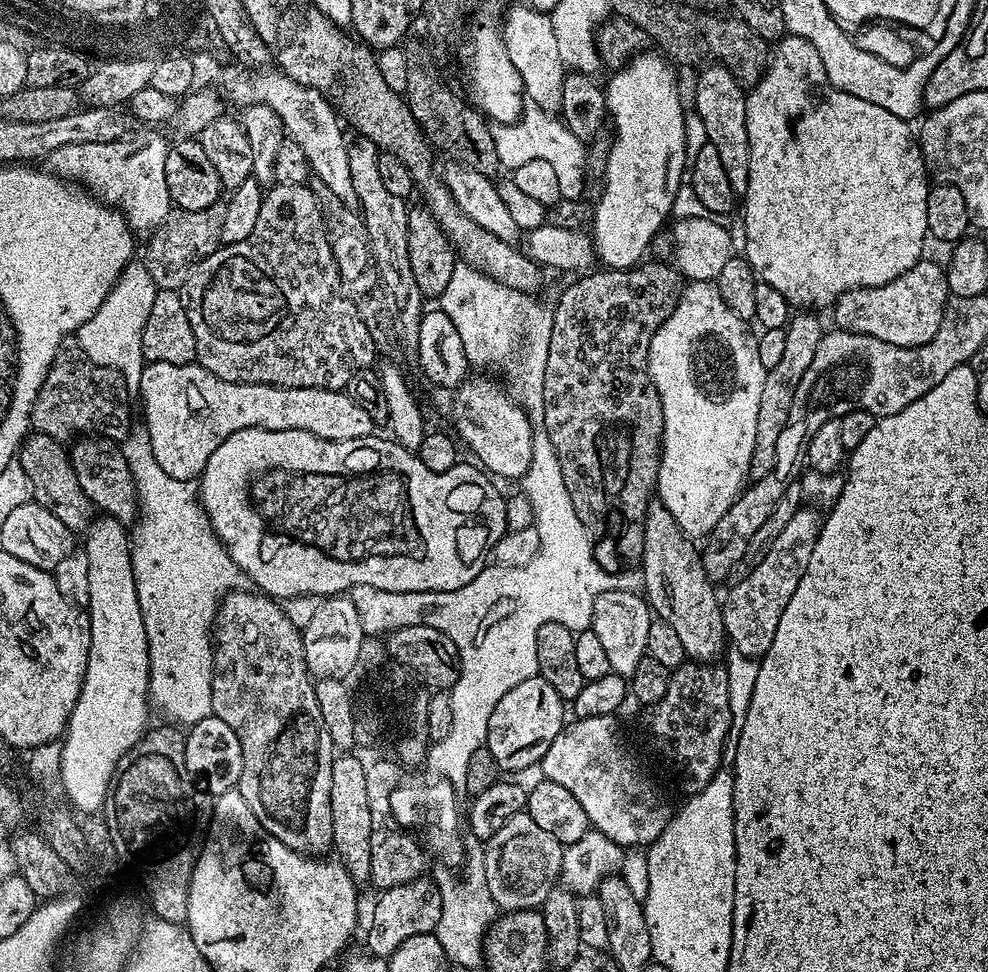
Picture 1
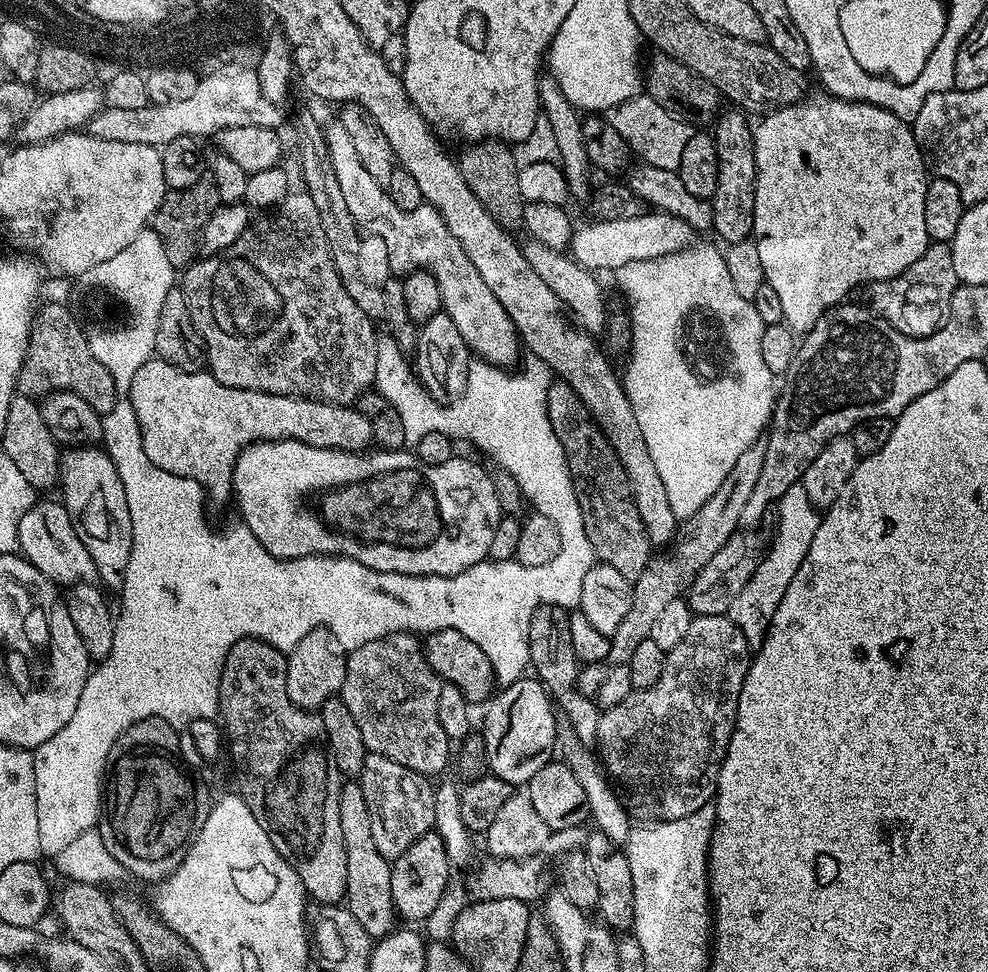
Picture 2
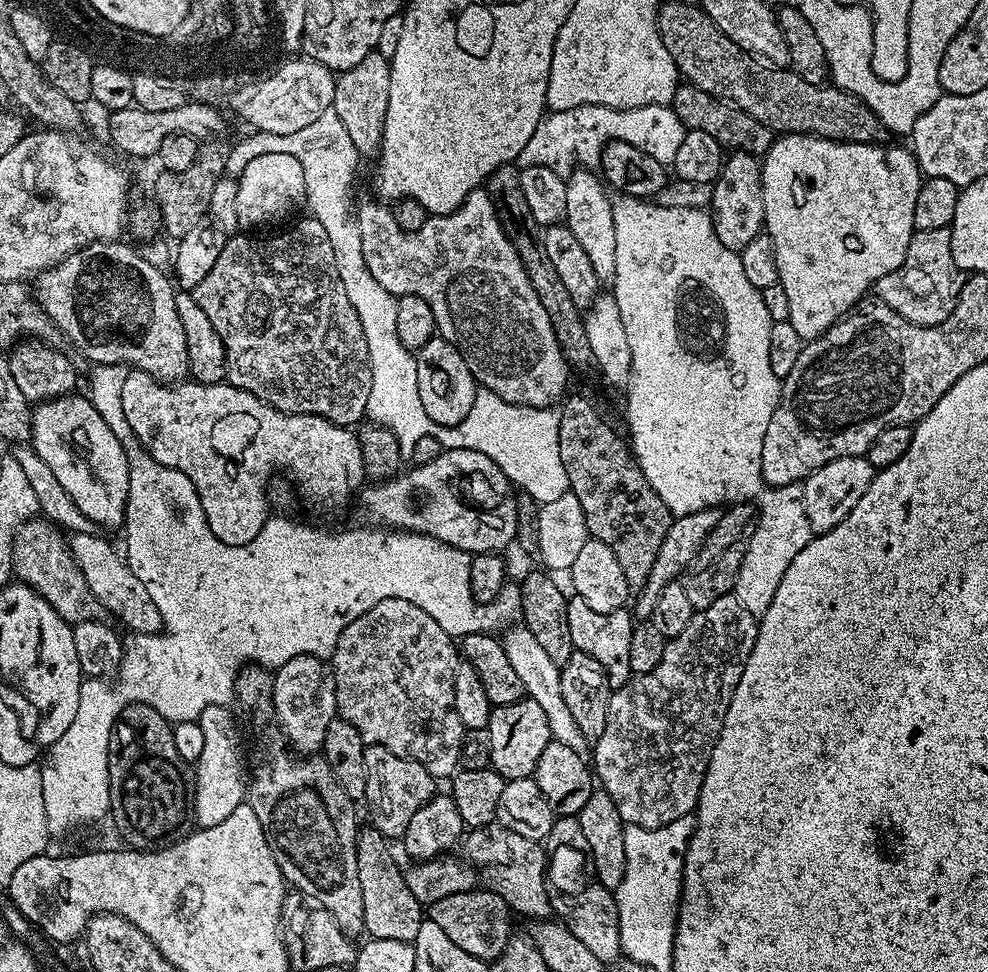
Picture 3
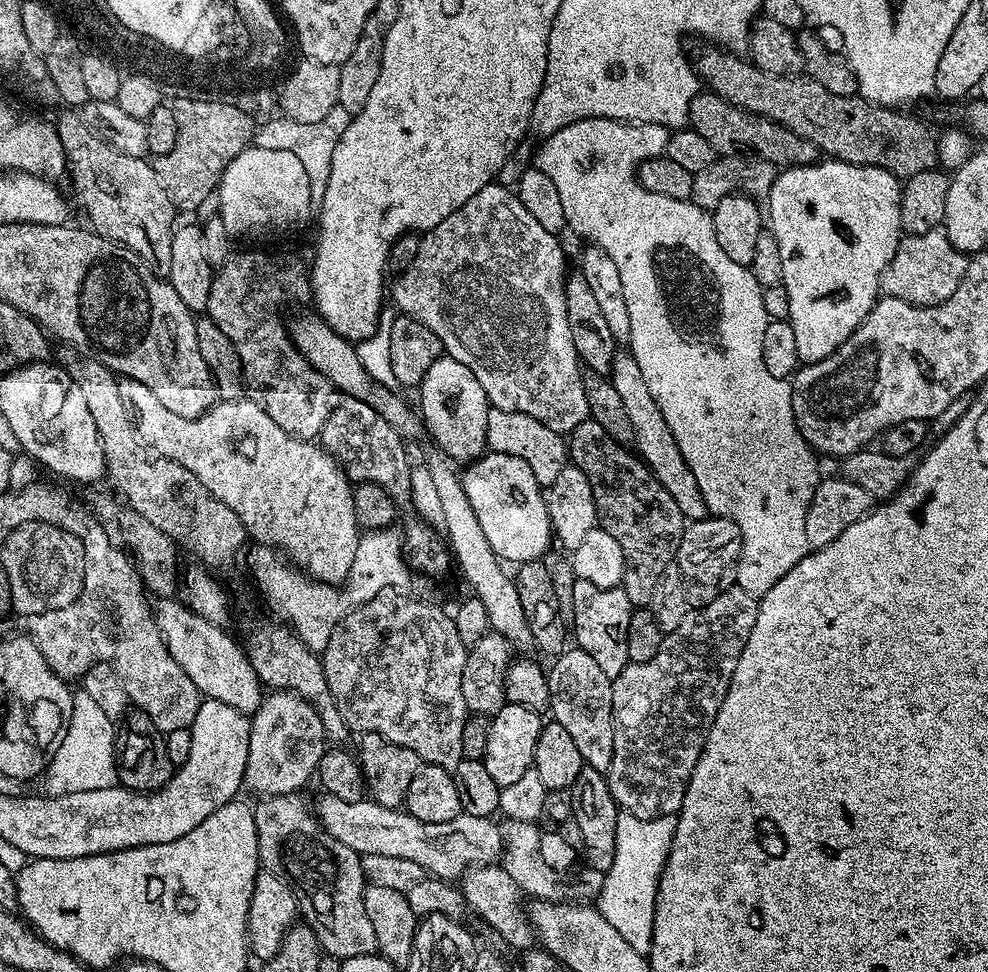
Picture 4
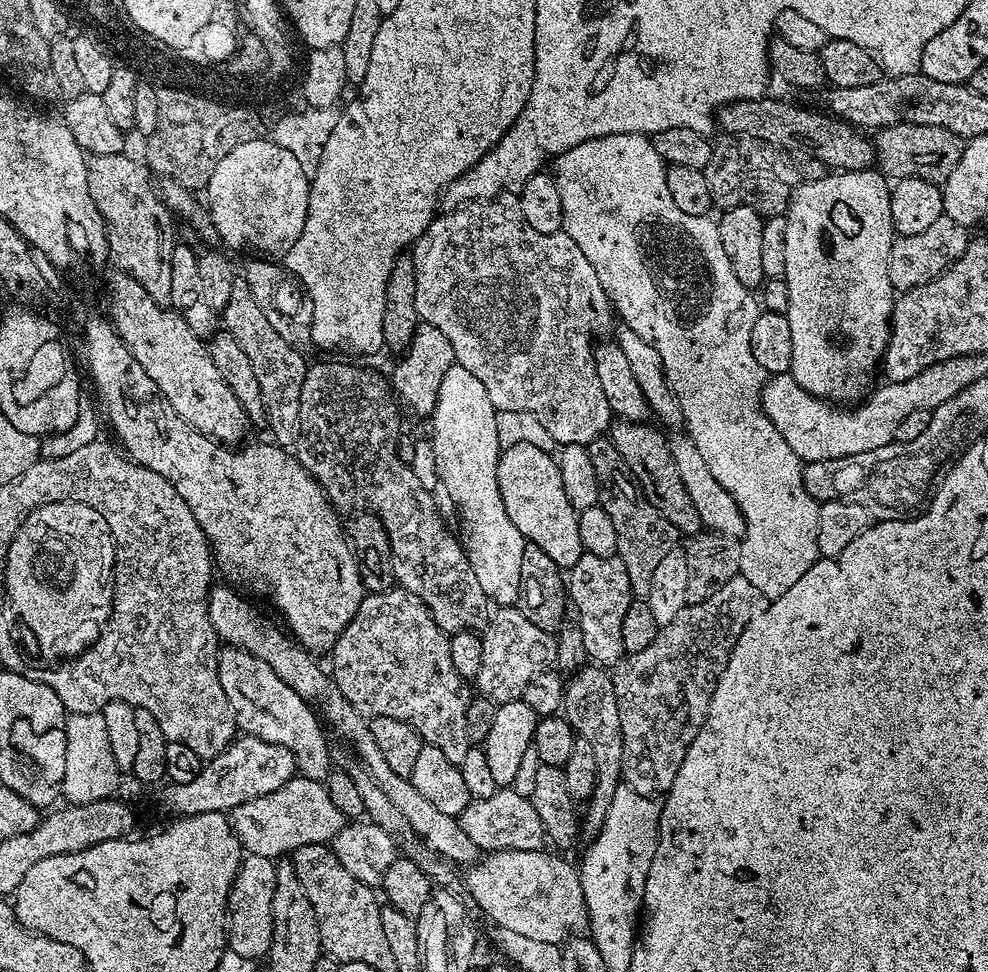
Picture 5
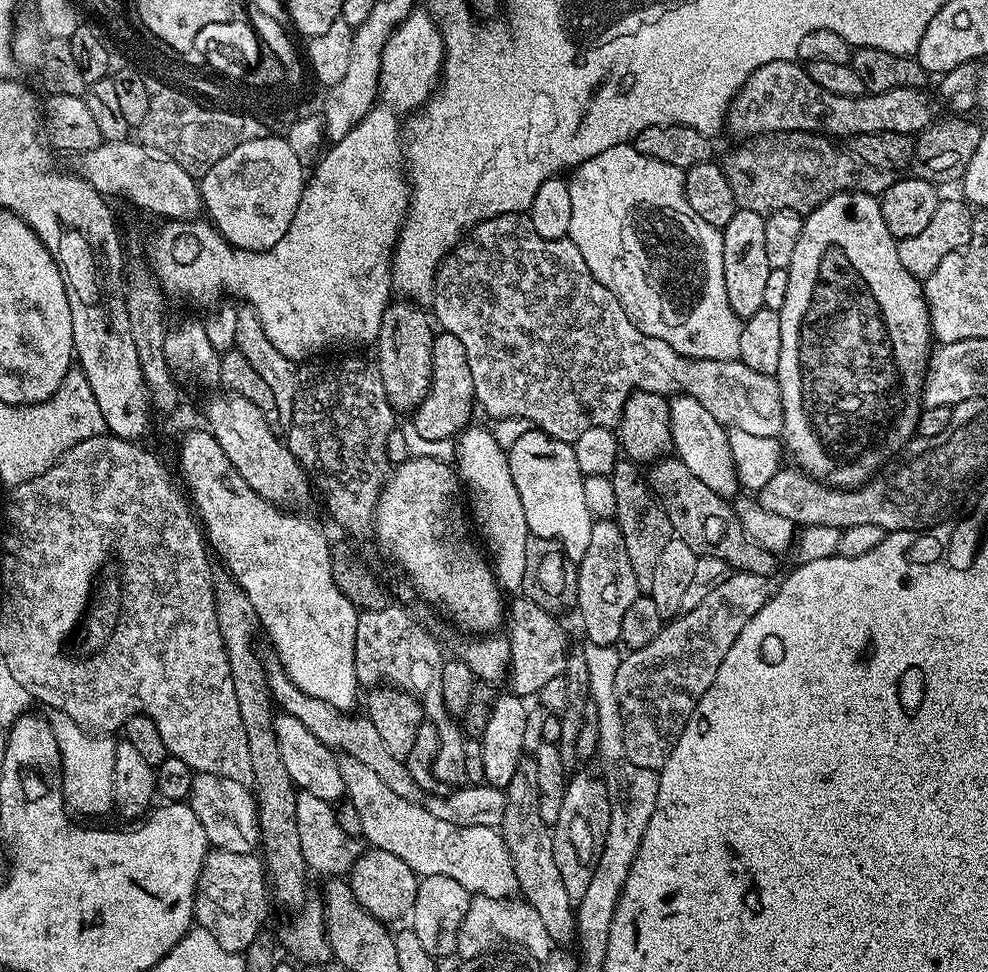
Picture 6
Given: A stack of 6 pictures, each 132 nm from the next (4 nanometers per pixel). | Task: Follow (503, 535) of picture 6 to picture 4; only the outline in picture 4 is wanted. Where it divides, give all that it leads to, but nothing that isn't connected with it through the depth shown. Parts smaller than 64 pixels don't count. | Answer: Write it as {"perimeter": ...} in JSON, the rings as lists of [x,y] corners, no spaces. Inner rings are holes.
{"perimeter":[[[447,354],[441,355],[426,372],[426,378],[418,386],[419,392],[420,417],[427,435],[430,434],[436,442],[434,444],[457,463],[468,464],[478,460],[487,447],[490,405],[485,390],[471,374],[470,368]]]}

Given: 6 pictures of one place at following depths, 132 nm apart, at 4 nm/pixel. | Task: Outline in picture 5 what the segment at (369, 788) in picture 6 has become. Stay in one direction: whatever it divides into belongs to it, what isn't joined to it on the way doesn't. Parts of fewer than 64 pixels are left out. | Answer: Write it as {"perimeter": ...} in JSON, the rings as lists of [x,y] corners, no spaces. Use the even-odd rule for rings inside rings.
{"perimeter":[[[544,850],[489,851],[467,869],[468,876],[466,872],[462,884],[472,895],[471,903],[476,903],[496,928],[515,930],[538,942],[563,945],[569,936],[587,929],[588,911],[577,865],[546,853]]]}

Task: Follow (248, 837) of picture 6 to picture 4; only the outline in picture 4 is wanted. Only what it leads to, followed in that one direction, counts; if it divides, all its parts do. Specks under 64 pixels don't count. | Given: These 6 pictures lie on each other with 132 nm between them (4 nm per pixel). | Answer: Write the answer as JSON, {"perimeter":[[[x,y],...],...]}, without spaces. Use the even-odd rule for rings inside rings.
{"perimeter":[[[327,794],[321,795],[318,819],[320,824],[342,846],[350,846],[350,850],[366,854],[386,854],[386,858],[410,858],[410,862],[418,862],[425,873],[449,882],[456,882],[464,876],[469,869],[477,865],[496,864],[501,859],[504,850],[504,834],[499,823],[487,816],[469,816],[462,814],[450,822],[441,824],[427,824],[414,818],[407,810],[400,808],[387,808],[377,804],[371,798],[358,802],[342,802],[342,798],[334,798]]]}

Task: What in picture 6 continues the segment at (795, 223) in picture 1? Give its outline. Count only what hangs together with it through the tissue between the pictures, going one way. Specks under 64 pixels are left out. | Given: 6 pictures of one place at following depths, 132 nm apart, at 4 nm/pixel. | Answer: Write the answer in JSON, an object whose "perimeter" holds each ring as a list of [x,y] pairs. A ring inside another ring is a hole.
{"perimeter":[[[860,192],[834,193],[814,211],[804,216],[798,246],[794,246],[794,254],[788,263],[786,302],[782,302],[780,311],[782,354],[778,358],[778,370],[775,374],[782,394],[782,436],[783,439],[788,439],[788,448],[796,459],[793,460],[795,467],[832,488],[859,488],[861,484],[867,484],[889,461],[899,457],[916,436],[918,418],[922,411],[924,377],[928,371],[930,353],[934,348],[934,337],[921,281],[917,280],[914,274],[910,274],[906,266],[902,266],[901,260],[898,259],[897,243],[896,237],[890,234],[890,230],[886,230],[880,201],[875,195]]]}

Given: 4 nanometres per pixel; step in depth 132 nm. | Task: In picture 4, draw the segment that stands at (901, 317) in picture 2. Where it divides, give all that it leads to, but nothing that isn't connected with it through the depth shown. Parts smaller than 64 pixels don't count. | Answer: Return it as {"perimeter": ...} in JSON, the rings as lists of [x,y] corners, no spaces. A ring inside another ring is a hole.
{"perimeter":[[[943,227],[930,230],[926,234],[901,235],[898,250],[886,266],[880,279],[880,291],[883,295],[902,298],[914,306],[929,308],[938,306],[958,290],[958,282],[966,274],[969,257],[952,245],[948,233]]]}

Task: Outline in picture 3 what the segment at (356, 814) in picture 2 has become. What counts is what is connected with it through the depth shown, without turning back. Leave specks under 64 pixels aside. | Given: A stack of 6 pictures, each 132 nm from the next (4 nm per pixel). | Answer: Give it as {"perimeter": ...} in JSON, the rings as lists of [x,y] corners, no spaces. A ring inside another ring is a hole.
{"perimeter":[[[361,827],[356,838],[356,861],[358,862],[358,886],[362,886],[362,918],[364,932],[374,940],[397,940],[403,944],[412,944],[418,934],[422,919],[422,905],[406,886],[404,868],[396,865],[392,852],[388,849],[389,841],[377,828]]]}

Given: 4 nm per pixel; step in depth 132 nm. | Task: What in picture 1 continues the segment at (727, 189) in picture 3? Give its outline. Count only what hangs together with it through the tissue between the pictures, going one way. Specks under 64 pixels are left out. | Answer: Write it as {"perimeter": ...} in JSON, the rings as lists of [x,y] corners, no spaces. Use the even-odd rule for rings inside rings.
{"perimeter":[[[709,63],[696,80],[696,106],[694,112],[706,126],[708,143],[718,150],[722,167],[730,177],[730,186],[737,194],[743,194],[750,182],[750,134],[746,134],[746,95],[745,85],[730,74],[721,64]]]}

